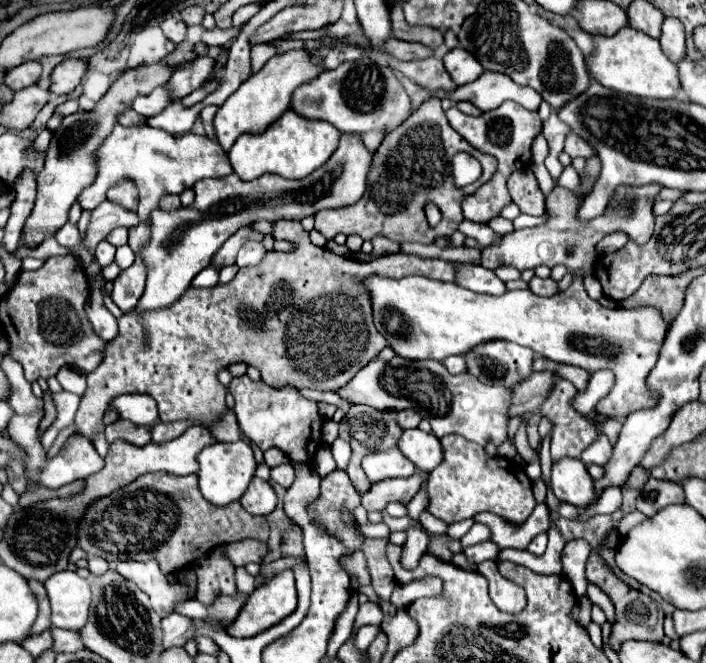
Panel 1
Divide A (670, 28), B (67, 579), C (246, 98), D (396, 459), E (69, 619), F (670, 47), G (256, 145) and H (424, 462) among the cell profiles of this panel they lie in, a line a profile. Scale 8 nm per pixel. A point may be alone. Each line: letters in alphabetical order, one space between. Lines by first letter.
A F
B E
C
D
G
H

